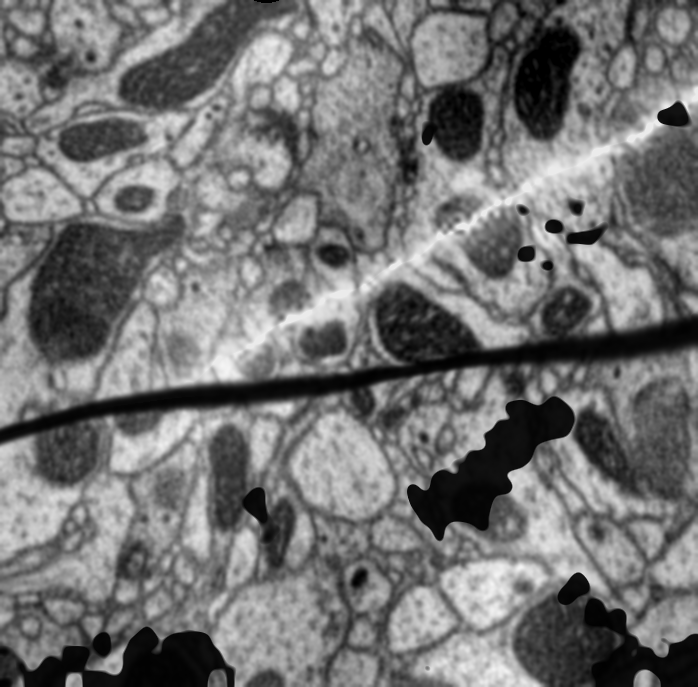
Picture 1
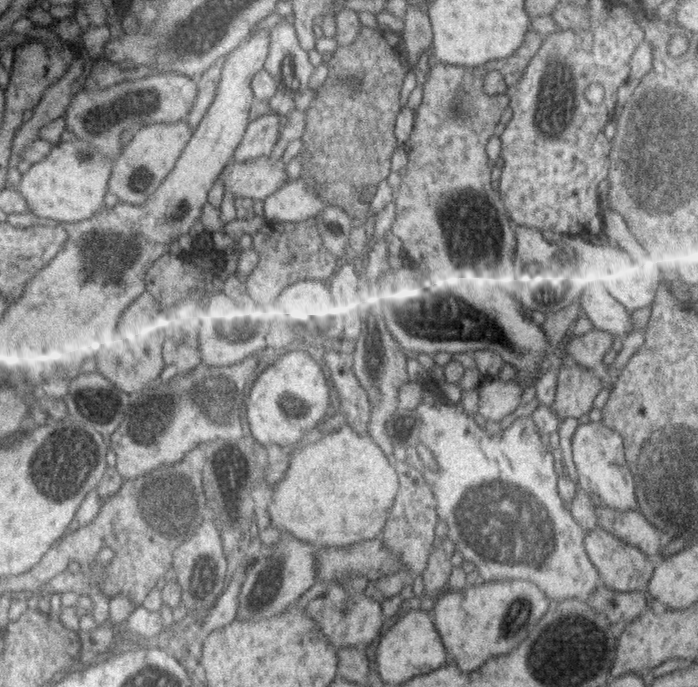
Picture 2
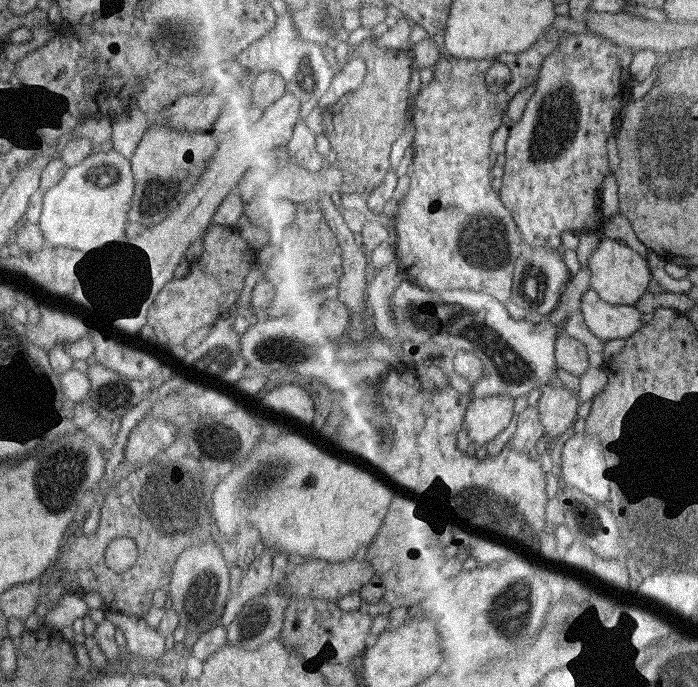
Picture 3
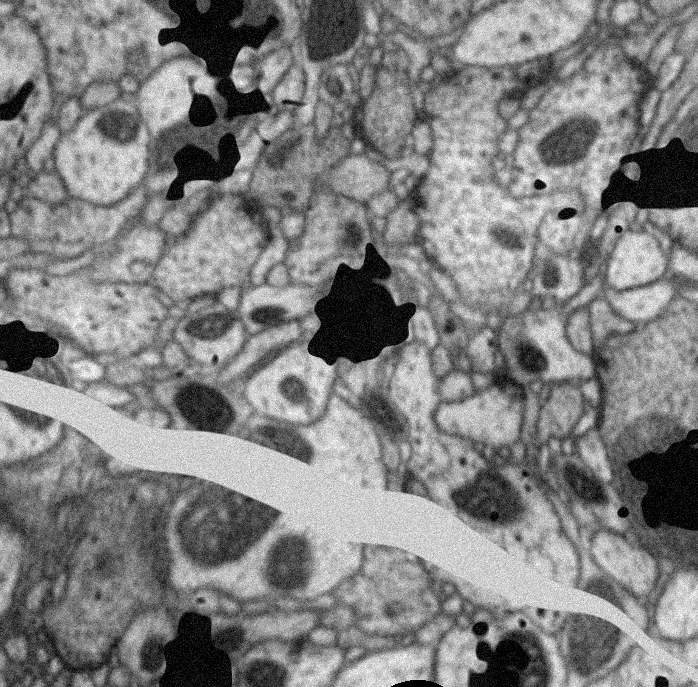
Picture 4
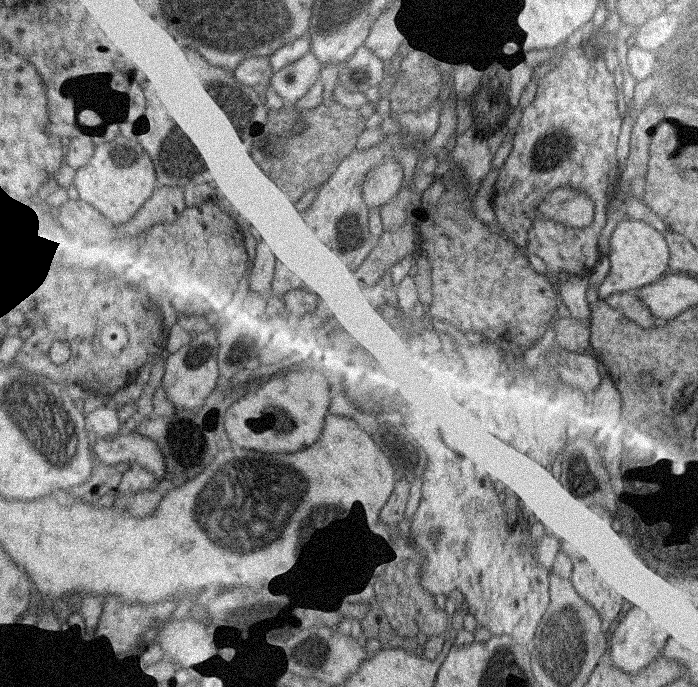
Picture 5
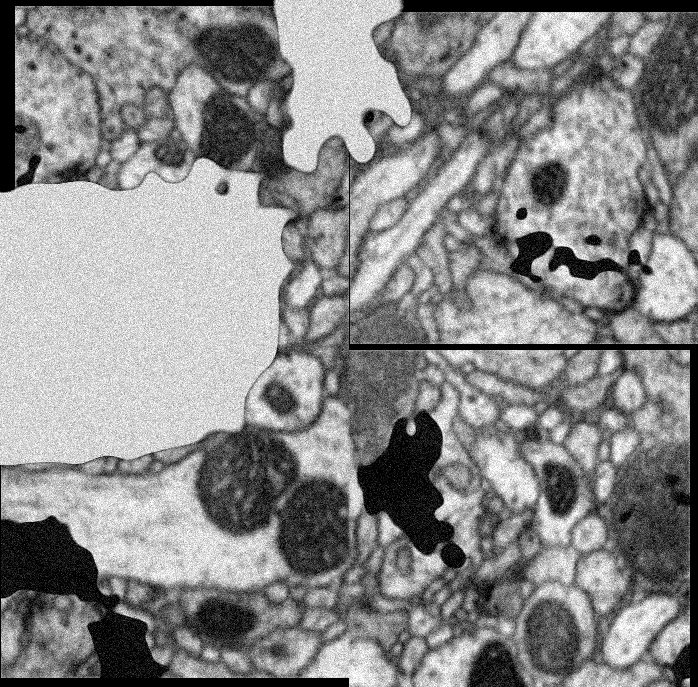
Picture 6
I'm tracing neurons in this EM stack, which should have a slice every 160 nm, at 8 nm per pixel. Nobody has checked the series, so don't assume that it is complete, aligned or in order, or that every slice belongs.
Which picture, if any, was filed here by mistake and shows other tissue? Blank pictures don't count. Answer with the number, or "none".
none

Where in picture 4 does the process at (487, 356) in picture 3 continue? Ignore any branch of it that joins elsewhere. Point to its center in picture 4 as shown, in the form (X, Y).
(534, 346)

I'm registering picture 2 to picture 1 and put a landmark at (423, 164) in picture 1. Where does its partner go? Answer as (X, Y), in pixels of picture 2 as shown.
(422, 140)

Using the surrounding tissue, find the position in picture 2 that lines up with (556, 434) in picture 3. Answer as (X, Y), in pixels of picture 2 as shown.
(573, 432)

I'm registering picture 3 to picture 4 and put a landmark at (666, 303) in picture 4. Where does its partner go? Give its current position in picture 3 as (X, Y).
(659, 317)

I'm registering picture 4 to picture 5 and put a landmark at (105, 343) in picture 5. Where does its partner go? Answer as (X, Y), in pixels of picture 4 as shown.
(88, 311)

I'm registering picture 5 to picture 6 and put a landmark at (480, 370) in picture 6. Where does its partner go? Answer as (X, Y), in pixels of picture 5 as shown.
(483, 343)

